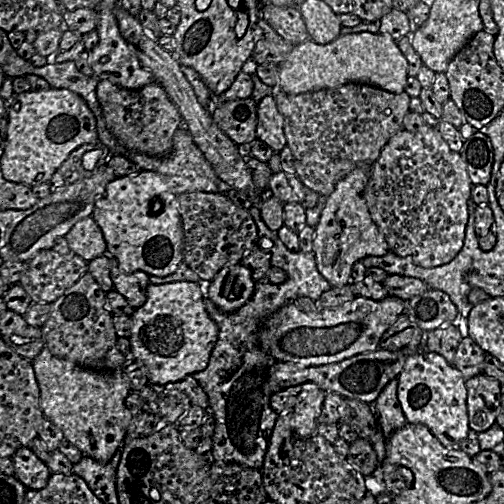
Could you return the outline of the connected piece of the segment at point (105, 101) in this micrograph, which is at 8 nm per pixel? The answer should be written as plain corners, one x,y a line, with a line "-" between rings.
99,79
97,97
107,129
123,147
158,158
171,153
173,135
184,122
178,108
158,82
154,80
139,89
126,89
109,80

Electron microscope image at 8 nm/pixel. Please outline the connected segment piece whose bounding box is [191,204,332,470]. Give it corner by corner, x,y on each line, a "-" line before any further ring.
253,204
248,210
257,227
257,242
263,251
270,254
270,262
273,267
283,269
287,279
281,284
271,284
262,279
255,282
254,292
251,298
238,310
226,313
219,309
209,298
204,298
205,308
211,319
218,327
218,337
211,352
208,366
200,372
191,374
200,384
208,396
209,408
213,412
216,426
213,439
213,461
234,462
251,468
263,467
265,455
270,444
270,439
278,418
278,414
270,405
270,397
273,394
269,387
268,371
276,360
260,345
259,330
265,319
286,304
294,303
300,297
308,297
316,301
322,293
329,290
330,283
319,273
313,252
293,253
279,240
277,232
271,231
261,218
259,204

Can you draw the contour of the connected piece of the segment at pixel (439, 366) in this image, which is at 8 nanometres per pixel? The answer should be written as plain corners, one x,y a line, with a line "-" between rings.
421,349
407,358
398,380
397,395
408,424
424,424
445,447
459,448
459,442
467,437
470,430
466,379
462,373
440,354

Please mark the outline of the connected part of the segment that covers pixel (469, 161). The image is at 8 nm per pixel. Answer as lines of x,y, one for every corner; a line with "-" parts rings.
477,130
463,143
460,155
471,184
486,186
490,180
494,155
490,138
482,130

